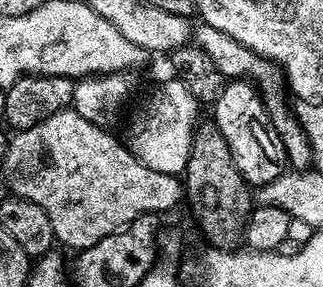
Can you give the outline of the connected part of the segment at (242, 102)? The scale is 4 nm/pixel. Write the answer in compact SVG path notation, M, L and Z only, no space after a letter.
M229 81L222 86L221 94L217 96L217 102L212 104L211 118L217 123L219 131L227 141L227 149L230 150L231 161L235 169L242 175L244 182L254 188L259 188L265 183L273 182L283 172L287 163L285 146L281 143L281 135L275 129L273 118L265 107L262 92L254 84L248 81Z

